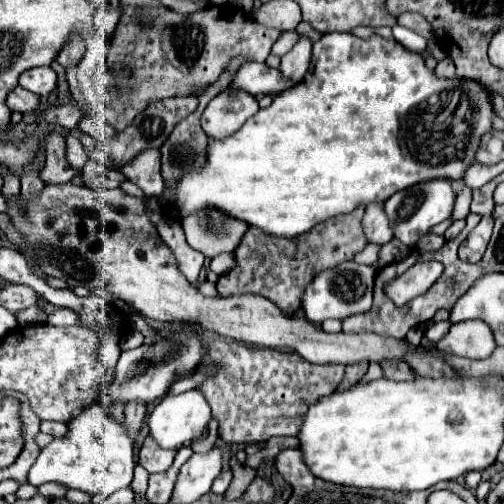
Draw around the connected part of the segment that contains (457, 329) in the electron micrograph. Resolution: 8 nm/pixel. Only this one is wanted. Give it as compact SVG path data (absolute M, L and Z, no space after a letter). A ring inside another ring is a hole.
M464 321L454 323L450 331L436 343L436 349L444 355L484 359L492 355L496 343L490 327L484 321Z

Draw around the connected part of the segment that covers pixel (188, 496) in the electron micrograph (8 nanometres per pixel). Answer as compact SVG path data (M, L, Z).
M214 445L208 453L194 453L188 463L182 465L172 501L192 503L210 491L212 481L222 471L222 449Z

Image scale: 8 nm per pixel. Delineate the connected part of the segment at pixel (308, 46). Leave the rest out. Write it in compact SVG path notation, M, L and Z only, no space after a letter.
M298 33L298 43L282 57L280 73L292 79L294 83L300 83L310 67L310 59L312 59L312 41L308 35Z

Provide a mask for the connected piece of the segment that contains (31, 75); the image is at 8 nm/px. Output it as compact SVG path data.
M50 65L28 69L20 75L20 85L36 95L48 95L56 87L58 75Z

